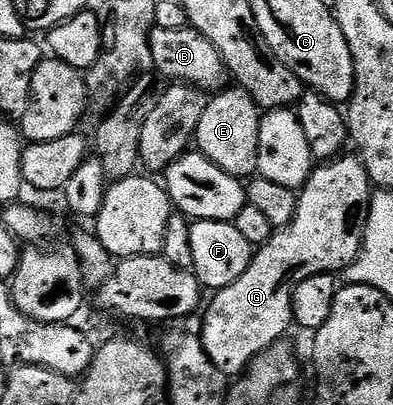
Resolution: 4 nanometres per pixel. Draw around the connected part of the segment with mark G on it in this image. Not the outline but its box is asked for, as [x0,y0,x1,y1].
[201,155,373,375]

